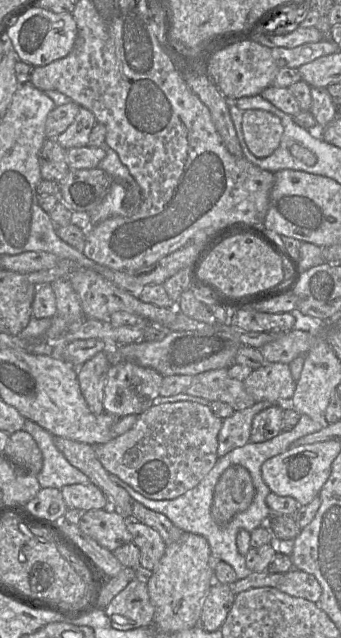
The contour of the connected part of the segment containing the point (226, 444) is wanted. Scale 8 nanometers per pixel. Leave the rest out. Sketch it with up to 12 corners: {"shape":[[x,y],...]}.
{"shape":[[256,402],[222,420],[217,455],[250,442],[252,421],[270,403]]}

